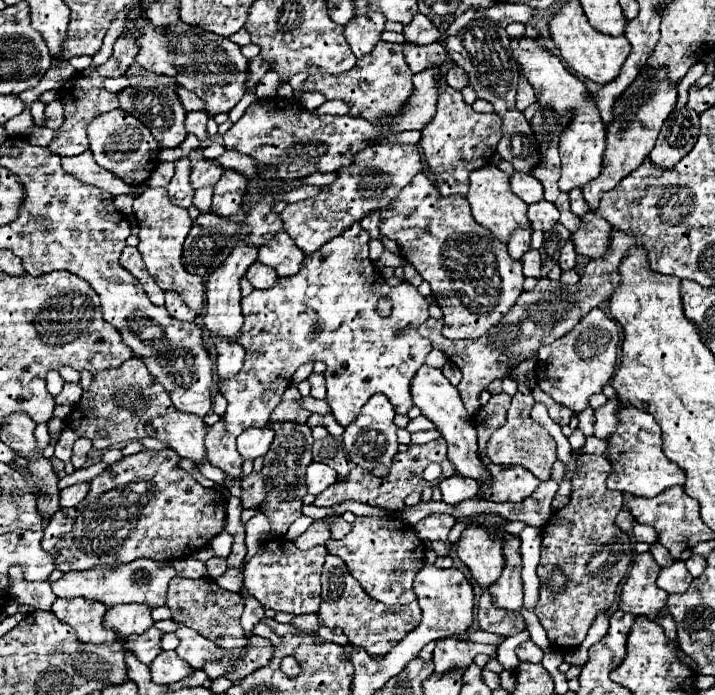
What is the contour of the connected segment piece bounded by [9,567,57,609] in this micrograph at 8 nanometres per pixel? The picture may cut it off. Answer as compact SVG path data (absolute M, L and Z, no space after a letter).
M19 567L9 569L9 579L11 579L11 597L18 604L49 609L57 599L51 591L51 581L39 583L23 581L23 573Z

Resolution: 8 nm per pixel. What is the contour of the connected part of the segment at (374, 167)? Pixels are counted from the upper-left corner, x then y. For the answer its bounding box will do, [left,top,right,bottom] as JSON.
[281,145,423,255]

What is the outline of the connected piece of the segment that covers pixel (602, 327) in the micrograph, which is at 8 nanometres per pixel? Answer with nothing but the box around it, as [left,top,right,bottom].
[535,309,619,413]

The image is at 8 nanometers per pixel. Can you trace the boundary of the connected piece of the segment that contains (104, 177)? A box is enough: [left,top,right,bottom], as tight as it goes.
[63,151,131,197]

